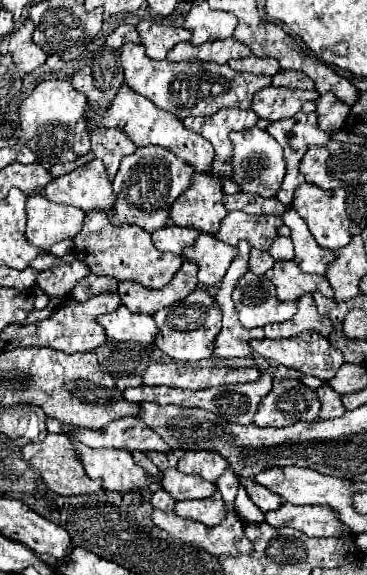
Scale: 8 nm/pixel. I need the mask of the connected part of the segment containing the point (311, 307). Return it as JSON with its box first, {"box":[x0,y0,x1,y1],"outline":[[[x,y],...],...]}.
{"box":[265,294,333,338],"outline":[[[303,294],[303,298],[297,300],[297,314],[283,324],[267,324],[265,336],[267,338],[291,338],[301,334],[303,330],[315,330],[323,336],[329,336],[333,332],[333,322],[327,322],[327,318],[323,318],[313,302],[311,294]]]}

